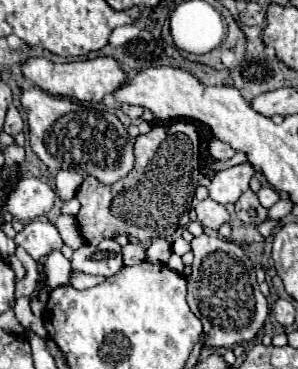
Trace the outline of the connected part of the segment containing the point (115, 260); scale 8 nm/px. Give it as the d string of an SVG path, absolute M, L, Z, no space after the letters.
M104 239L100 245L82 245L72 257L72 269L90 275L112 277L122 267L122 245L114 239Z

